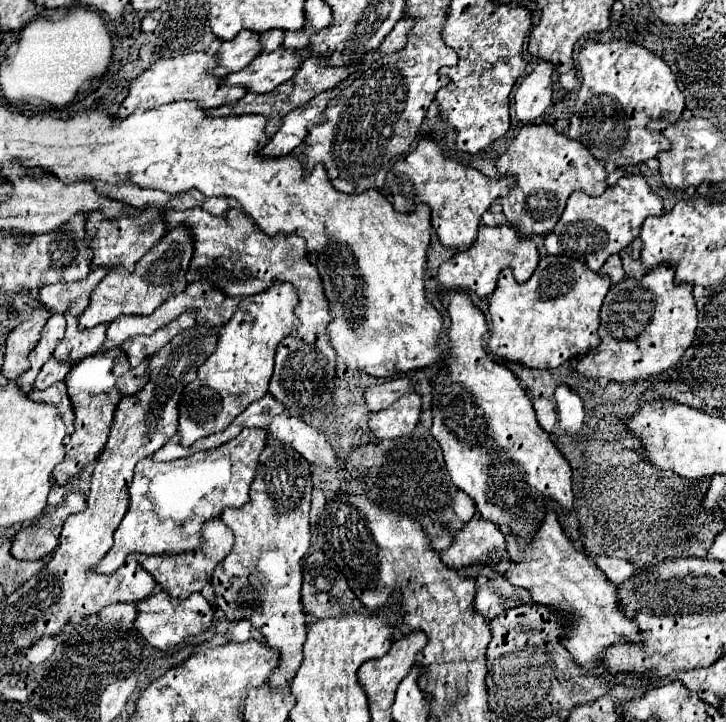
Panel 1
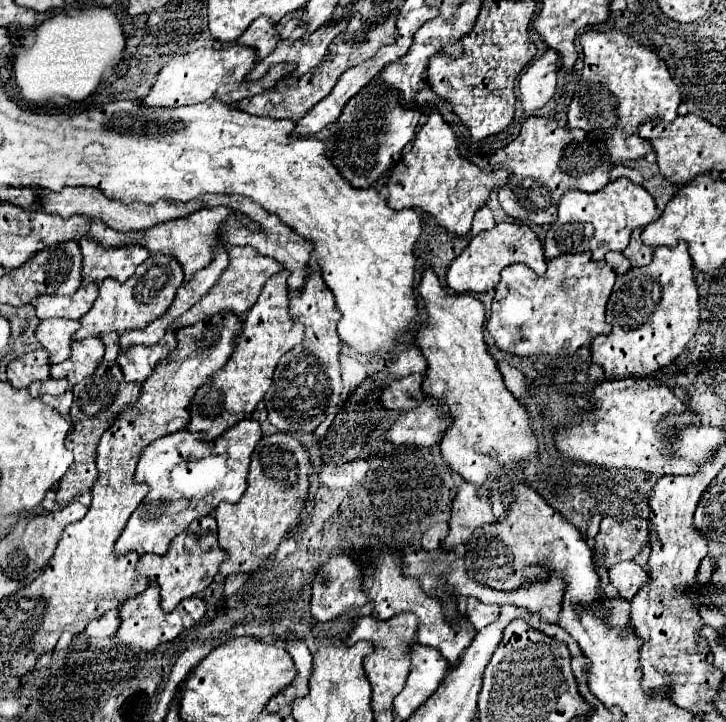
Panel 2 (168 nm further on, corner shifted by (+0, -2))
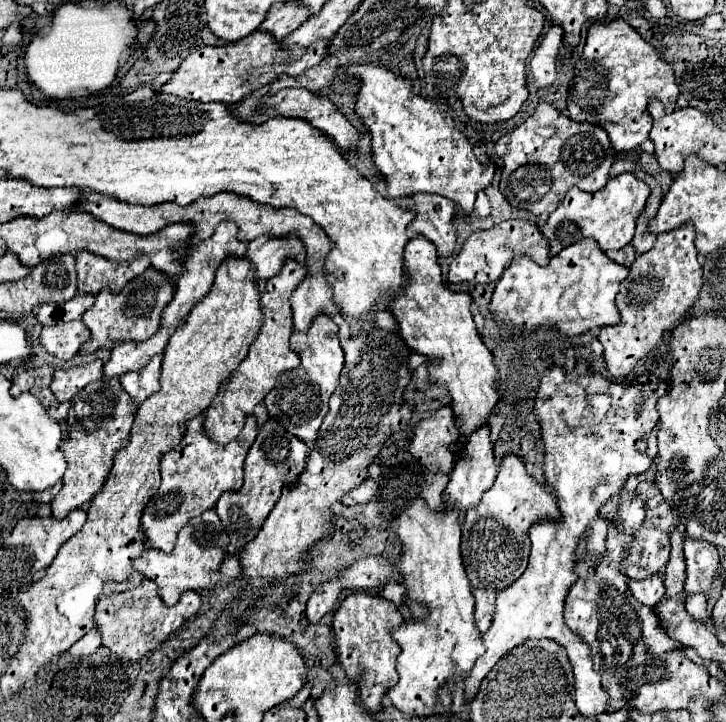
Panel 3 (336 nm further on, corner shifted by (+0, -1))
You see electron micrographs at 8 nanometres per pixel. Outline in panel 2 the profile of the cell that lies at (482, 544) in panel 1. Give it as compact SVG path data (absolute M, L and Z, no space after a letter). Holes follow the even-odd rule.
M464 482L460 492L454 498L452 506L452 518L450 518L450 532L442 542L442 550L454 550L458 544L466 544L474 530L492 524L496 518L490 508L490 500L486 496L480 496L476 486Z

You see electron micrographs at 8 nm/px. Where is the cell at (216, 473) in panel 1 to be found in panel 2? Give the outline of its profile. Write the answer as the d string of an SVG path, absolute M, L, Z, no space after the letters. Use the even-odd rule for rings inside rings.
M244 418L226 430L224 436L216 438L206 456L200 456L200 436L188 434L188 430L174 432L146 446L138 460L134 482L148 484L150 492L134 510L124 532L116 540L116 556L124 556L126 552L162 556L172 538L186 532L192 520L210 514L220 502L234 504L240 500L246 490L250 456L260 440L260 424L252 418Z

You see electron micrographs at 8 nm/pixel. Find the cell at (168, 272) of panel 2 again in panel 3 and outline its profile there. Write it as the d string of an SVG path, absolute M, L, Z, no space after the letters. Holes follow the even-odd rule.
M152 267L144 275L132 279L122 289L120 295L108 293L108 289L100 291L96 295L94 305L82 317L86 327L92 331L92 335L82 345L80 353L94 353L94 351L98 351L102 347L110 347L118 341L146 341L146 339L150 339L160 329L160 313L172 301L172 293L174 293L174 289L172 289L170 279Z

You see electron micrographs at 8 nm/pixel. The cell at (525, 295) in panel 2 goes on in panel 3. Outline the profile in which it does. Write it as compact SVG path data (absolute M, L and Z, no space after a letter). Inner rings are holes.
M588 237L562 249L546 267L540 267L530 257L516 257L516 261L512 261L496 281L490 311L500 323L520 325L526 329L554 323L564 335L582 335L594 327L620 323L614 299L628 273L628 267L610 261L598 243Z

